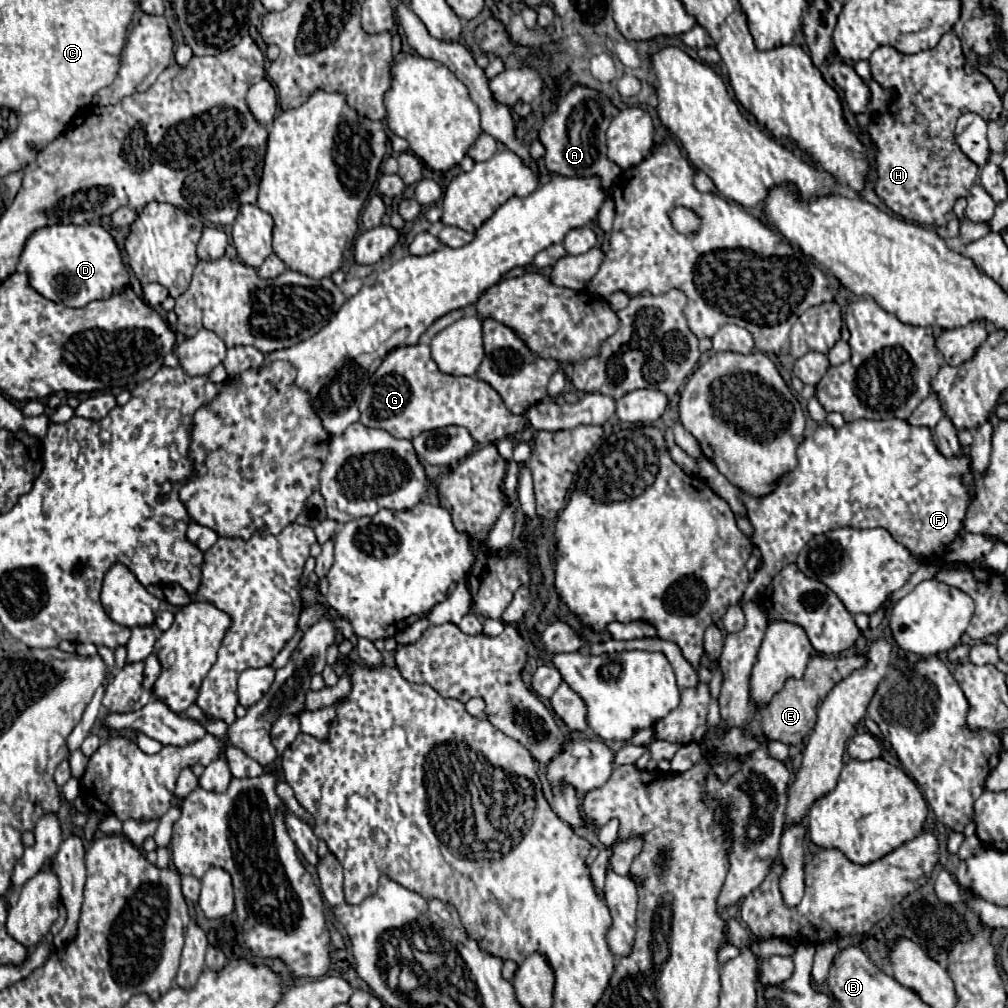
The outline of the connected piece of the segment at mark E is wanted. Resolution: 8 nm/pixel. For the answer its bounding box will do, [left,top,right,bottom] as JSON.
[761,655,865,745]

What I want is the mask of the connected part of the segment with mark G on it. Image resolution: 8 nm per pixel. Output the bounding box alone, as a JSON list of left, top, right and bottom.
[359,345,527,445]

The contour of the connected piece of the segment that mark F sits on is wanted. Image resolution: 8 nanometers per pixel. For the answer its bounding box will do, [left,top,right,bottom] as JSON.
[739,419,969,591]

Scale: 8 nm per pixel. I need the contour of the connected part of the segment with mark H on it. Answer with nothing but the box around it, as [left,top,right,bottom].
[863,31,1003,225]

